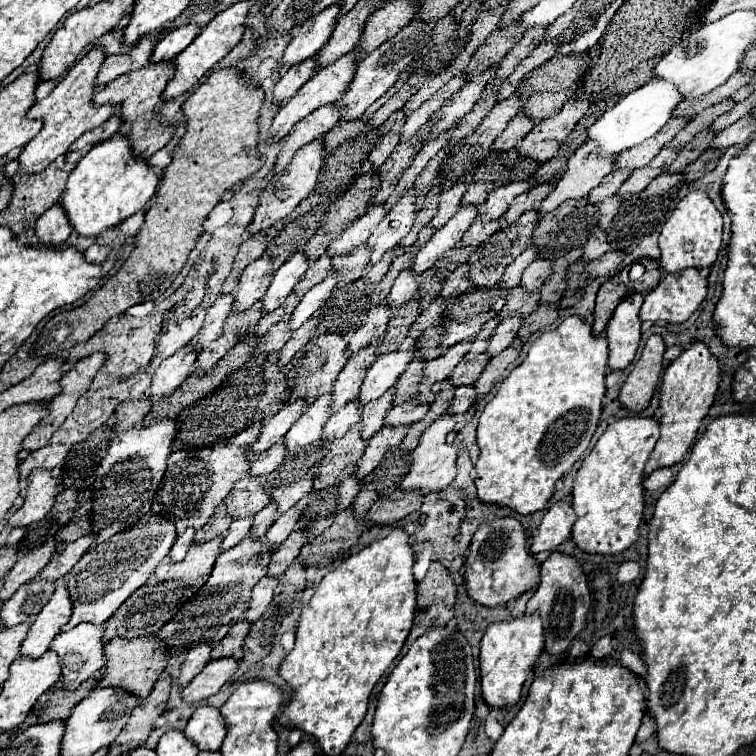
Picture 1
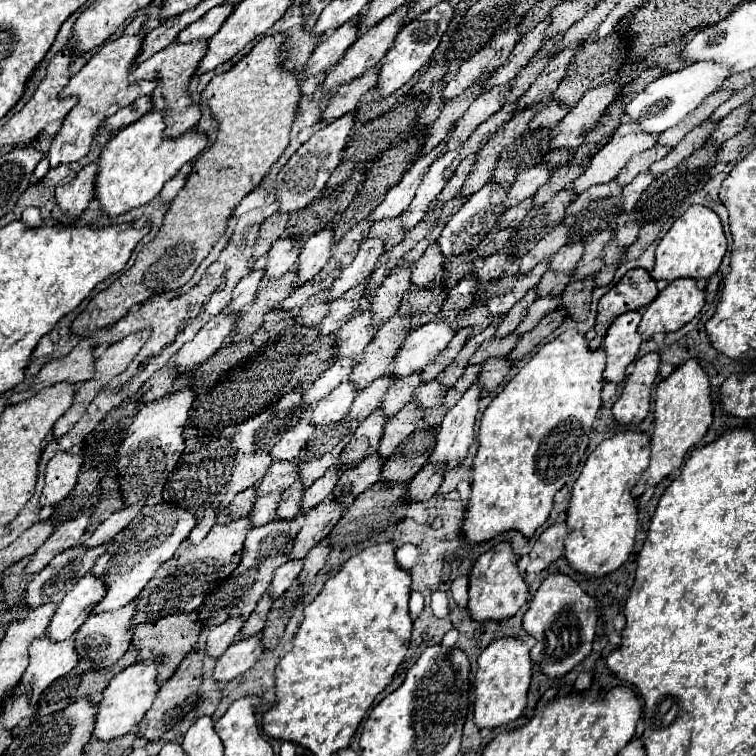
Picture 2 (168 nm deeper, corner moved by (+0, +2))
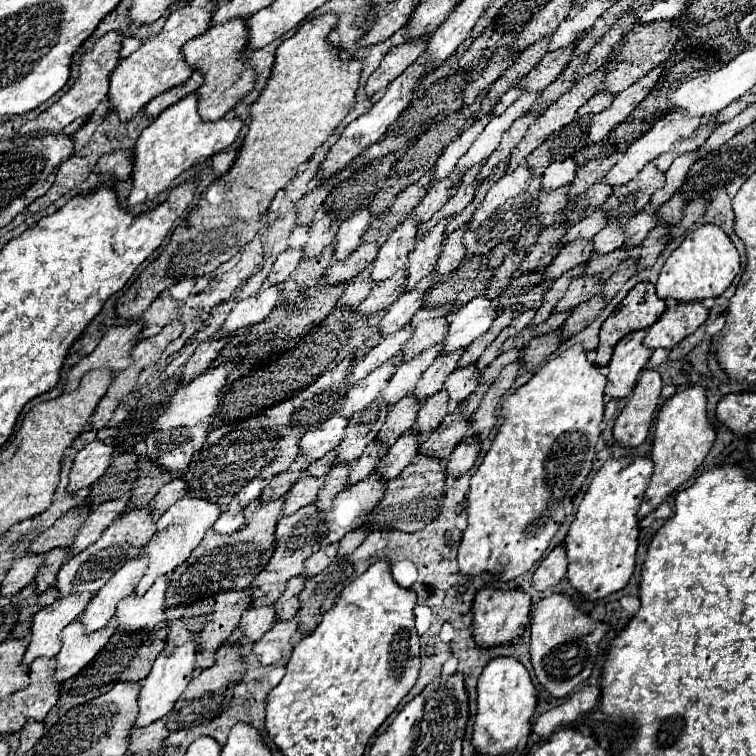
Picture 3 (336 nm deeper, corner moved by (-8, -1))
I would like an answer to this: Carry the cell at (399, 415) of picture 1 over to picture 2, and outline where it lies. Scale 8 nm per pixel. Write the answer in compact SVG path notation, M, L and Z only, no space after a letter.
M437 379L433 381L427 381L427 383L421 383L417 389L415 389L415 401L423 407L423 409L431 409L431 407L439 407L445 399L445 393L447 393L447 387L443 387Z

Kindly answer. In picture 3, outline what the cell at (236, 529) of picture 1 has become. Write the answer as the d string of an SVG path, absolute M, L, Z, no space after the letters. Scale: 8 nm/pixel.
M303 476L299 478L291 490L287 492L285 496L285 504L283 504L283 514L293 514L297 512L299 508L311 504L317 496L317 488L321 488L321 482L317 478L311 478L311 476Z

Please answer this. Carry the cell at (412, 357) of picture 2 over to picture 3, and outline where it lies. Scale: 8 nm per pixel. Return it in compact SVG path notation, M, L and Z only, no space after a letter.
M485 296L473 298L457 314L451 316L447 336L443 338L441 354L467 348L475 338L485 334L497 316L497 308Z

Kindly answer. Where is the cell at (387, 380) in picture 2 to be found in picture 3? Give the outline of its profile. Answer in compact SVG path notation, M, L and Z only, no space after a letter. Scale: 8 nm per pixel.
M441 344L433 346L427 352L421 352L413 360L399 366L397 372L391 376L391 380L387 382L387 386L381 390L381 398L387 404L395 404L401 398L405 398L415 388L415 384L419 382L421 374L427 370L427 366L433 364L433 360L439 356L439 352L441 352Z

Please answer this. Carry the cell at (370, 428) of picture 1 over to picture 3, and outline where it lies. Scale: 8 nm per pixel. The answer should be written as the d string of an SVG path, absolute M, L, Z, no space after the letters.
M463 350L435 358L435 362L423 372L421 380L417 382L417 386L415 386L415 390L413 390L411 394L413 394L419 402L425 400L425 398L429 398L429 396L433 396L433 394L437 394L437 392L443 388L445 378L457 368L457 360L459 360L461 352L463 352Z

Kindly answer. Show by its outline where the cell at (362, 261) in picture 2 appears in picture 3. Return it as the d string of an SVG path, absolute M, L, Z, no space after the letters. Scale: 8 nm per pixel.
M415 218L405 220L395 228L395 232L389 236L389 240L379 248L377 258L371 262L369 278L373 282L381 282L389 276L393 276L399 268L405 266L407 254L415 246L415 234L417 234L417 222Z

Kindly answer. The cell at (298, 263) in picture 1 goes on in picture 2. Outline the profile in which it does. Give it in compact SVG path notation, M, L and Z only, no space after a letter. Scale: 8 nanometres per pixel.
M333 227L323 229L323 231L315 233L313 237L309 237L309 241L301 249L301 255L297 261L299 263L299 271L297 271L297 283L299 285L313 279L325 267L325 263L331 257L331 247L335 245L333 237L335 237Z

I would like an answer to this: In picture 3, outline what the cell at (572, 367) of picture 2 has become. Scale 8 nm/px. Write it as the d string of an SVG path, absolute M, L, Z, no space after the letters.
M575 344L555 358L551 358L533 378L519 386L501 406L503 424L487 450L481 466L471 476L471 488L467 494L467 530L459 544L459 570L463 574L497 572L501 580L511 580L527 570L543 556L549 540L565 520L565 506L577 494L585 482L591 462L595 460L595 444L601 434L607 376L597 364L589 364L583 344Z

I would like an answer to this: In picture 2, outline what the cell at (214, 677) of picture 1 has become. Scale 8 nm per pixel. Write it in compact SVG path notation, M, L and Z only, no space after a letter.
M261 633L239 639L219 657L215 673L213 673L215 679L221 681L221 683L235 679L237 675L251 669L259 661L263 651L265 651L265 647L263 647L263 641L261 641Z

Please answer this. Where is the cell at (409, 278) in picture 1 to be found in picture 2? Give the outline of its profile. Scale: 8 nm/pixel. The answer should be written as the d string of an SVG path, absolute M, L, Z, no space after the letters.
M433 241L427 247L425 255L413 267L413 279L411 279L413 285L423 287L423 285L439 279L443 273L443 263L445 263L445 257L441 253L441 247L437 245L437 241Z

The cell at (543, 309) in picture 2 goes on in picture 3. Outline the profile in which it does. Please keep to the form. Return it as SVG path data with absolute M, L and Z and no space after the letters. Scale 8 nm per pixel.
M581 276L577 280L573 280L565 292L565 296L557 302L553 312L567 312L573 310L575 306L587 302L589 298L593 298L595 294L599 294L603 280L597 280L593 276Z

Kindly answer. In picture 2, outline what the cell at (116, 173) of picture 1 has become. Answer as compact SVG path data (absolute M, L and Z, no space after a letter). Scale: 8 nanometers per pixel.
M149 111L139 121L123 127L103 149L99 159L99 175L95 183L95 195L99 209L109 217L117 217L129 209L147 205L159 195L163 185L179 171L181 165L193 161L203 149L207 149L207 135L197 129L187 131L175 139L163 135L165 121L161 111Z

